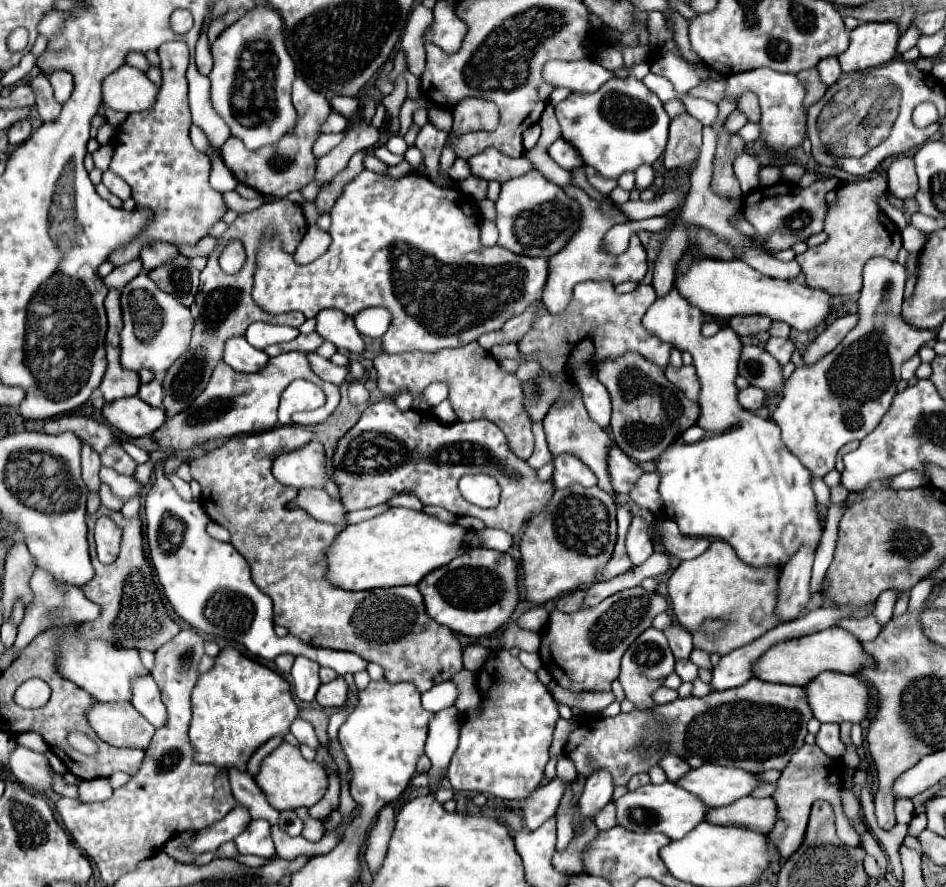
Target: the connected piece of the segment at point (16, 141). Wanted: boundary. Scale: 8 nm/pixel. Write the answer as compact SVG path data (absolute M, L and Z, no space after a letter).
M24 119L24 121L18 121L14 123L10 129L8 129L8 141L10 141L10 151L14 151L18 145L22 145L32 133L32 127L30 123Z

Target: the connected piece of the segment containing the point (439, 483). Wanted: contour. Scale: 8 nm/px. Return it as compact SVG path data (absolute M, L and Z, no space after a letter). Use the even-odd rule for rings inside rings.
M394 401L370 403L364 409L360 421L342 437L342 441L338 441L338 447L334 453L332 479L340 487L340 495L342 495L342 503L346 507L346 511L376 507L380 503L386 503L390 497L394 497L398 493L414 493L424 505L440 505L454 515L478 517L488 527L502 529L510 535L516 535L530 517L542 513L542 509L554 495L554 483L550 479L540 481L536 475L536 469L532 469L524 459L518 459L512 453L512 449L506 441L506 435L494 423L490 423L486 419L478 419L478 421L468 421L468 423L454 421L454 423L446 425L446 423L440 423L428 411L410 409L410 411L402 413L394 405ZM468 473L486 473L498 481L498 485L502 489L498 507L482 509L476 505L468 505L468 501L458 491L458 479Z

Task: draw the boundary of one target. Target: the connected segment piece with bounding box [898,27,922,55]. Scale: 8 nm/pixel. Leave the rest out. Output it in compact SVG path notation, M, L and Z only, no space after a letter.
M908 27L908 31L906 31L906 33L900 37L900 41L898 41L898 55L902 55L904 51L908 51L910 47L914 47L920 37L922 37L922 33L918 33L918 29Z

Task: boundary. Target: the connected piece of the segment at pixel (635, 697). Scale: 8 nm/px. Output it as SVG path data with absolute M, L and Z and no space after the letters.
M650 627L646 629L630 647L628 651L624 653L622 657L622 669L620 669L620 685L624 687L624 693L626 693L626 699L634 703L636 709L640 711L648 711L648 709L654 709L654 701L652 701L652 695L658 687L662 687L664 679L674 671L674 655L668 647L668 641L664 637L662 631Z

